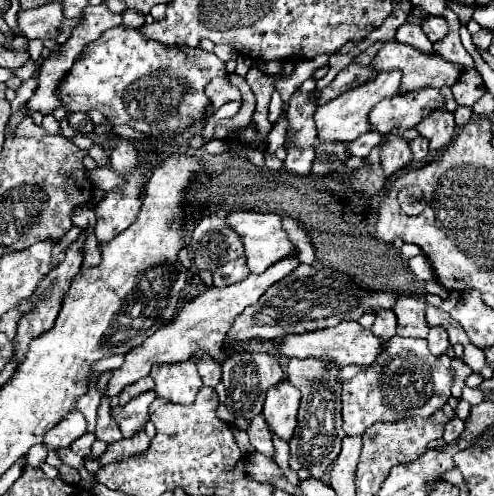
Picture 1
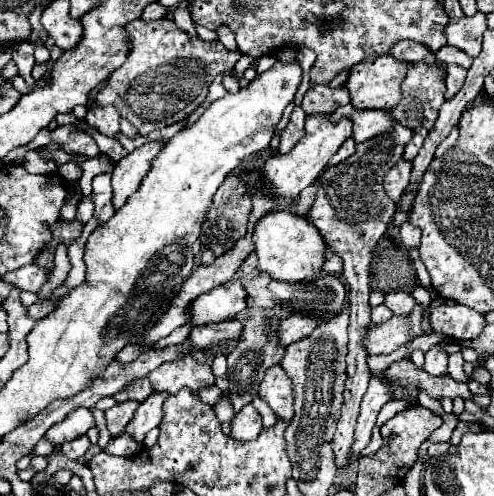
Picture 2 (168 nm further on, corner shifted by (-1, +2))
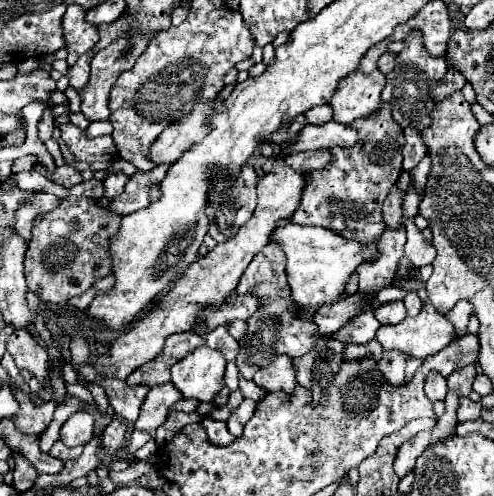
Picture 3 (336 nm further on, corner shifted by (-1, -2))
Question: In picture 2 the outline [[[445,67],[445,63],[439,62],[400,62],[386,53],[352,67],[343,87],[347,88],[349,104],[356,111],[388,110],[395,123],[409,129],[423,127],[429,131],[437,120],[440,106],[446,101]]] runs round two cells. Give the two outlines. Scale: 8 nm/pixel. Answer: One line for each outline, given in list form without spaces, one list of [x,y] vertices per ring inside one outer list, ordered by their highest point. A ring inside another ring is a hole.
[[[390,53],[377,56],[376,59],[367,60],[365,63],[352,67],[349,76],[343,84],[350,96],[350,105],[356,111],[363,110],[388,110],[391,111],[401,100],[401,84],[409,63],[394,59]]]
[[[417,61],[409,63],[403,84],[401,84],[401,100],[391,109],[391,116],[395,123],[402,124],[409,129],[423,127],[428,131],[434,126],[440,106],[446,101],[446,97],[444,97],[446,91],[445,67],[445,63],[439,62]]]

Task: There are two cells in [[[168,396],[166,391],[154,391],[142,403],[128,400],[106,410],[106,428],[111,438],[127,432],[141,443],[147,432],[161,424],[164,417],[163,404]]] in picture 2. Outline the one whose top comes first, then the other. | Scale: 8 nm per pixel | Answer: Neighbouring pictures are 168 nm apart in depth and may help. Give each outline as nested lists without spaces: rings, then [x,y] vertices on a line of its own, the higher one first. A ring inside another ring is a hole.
[[[166,391],[152,392],[144,402],[139,403],[134,417],[126,425],[125,432],[141,443],[147,432],[161,424],[164,417],[163,404],[168,396]]]
[[[128,400],[127,402],[116,403],[112,408],[104,412],[106,428],[110,432],[111,438],[125,432],[126,425],[136,413],[139,403]]]

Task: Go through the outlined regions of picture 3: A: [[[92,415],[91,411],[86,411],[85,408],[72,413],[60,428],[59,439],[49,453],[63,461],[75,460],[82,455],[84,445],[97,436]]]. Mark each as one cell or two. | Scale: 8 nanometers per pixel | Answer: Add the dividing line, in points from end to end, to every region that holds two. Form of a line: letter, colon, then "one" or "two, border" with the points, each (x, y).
A: two, border (59, 439), (68, 446), (83, 445)

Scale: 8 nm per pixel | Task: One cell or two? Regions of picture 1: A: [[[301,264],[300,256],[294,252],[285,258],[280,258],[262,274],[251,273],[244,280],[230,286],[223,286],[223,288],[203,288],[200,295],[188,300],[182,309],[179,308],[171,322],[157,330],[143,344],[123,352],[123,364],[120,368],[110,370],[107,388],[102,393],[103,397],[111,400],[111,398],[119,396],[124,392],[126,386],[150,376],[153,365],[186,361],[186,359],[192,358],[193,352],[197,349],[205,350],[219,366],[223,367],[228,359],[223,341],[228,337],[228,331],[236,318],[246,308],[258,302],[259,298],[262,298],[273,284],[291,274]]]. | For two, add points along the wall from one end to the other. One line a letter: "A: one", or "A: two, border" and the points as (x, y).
A: one

